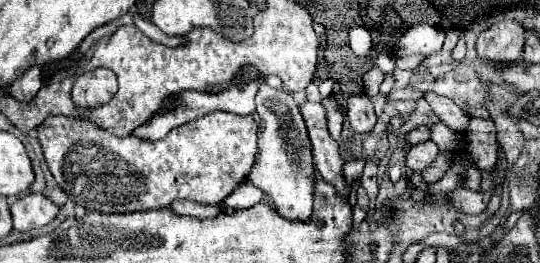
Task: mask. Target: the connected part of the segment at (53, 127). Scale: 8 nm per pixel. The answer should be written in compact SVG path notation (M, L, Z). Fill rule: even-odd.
M213 111L172 129L160 141L144 141L138 137L116 137L92 121L72 117L48 117L38 127L38 139L44 149L48 169L52 171L60 189L74 201L90 211L102 213L134 213L160 209L176 199L190 199L198 203L222 203L246 177L256 161L256 121L252 115L234 115Z

